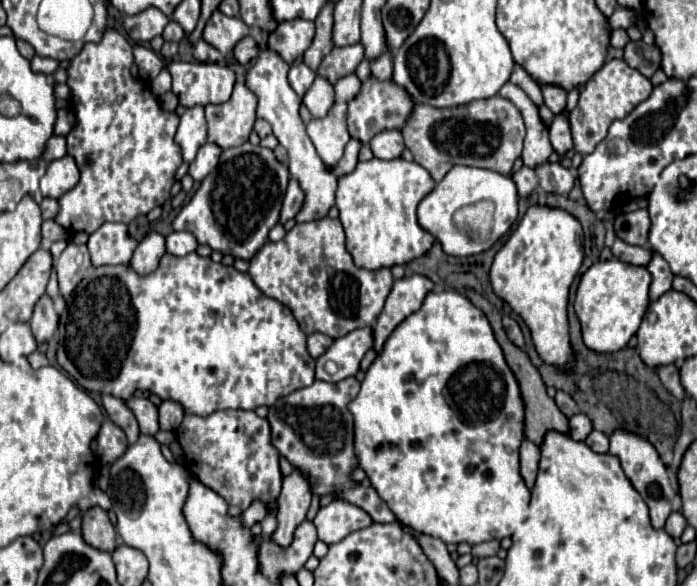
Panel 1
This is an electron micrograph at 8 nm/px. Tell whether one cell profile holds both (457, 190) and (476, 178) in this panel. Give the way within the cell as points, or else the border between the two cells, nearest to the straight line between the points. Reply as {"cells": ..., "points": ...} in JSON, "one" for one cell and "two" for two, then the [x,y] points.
{"cells":"one","points":[[466,183]]}

